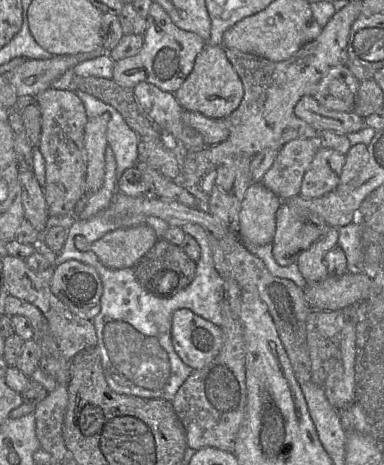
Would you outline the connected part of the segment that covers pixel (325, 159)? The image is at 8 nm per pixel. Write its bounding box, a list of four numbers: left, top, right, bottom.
[300,147,346,198]

